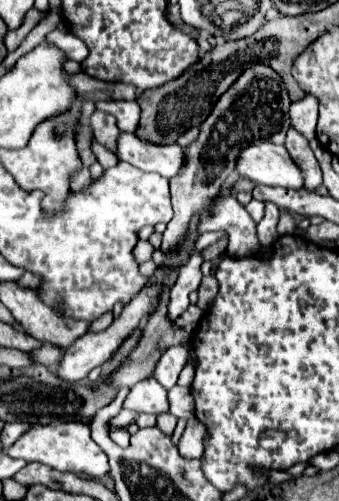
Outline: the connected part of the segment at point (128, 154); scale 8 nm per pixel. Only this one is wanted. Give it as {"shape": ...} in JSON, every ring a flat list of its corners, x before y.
{"shape":[[120,134,118,160,124,160,144,172,156,172,164,178,176,176,184,168,186,152,182,146,158,146,140,140,136,134]]}

